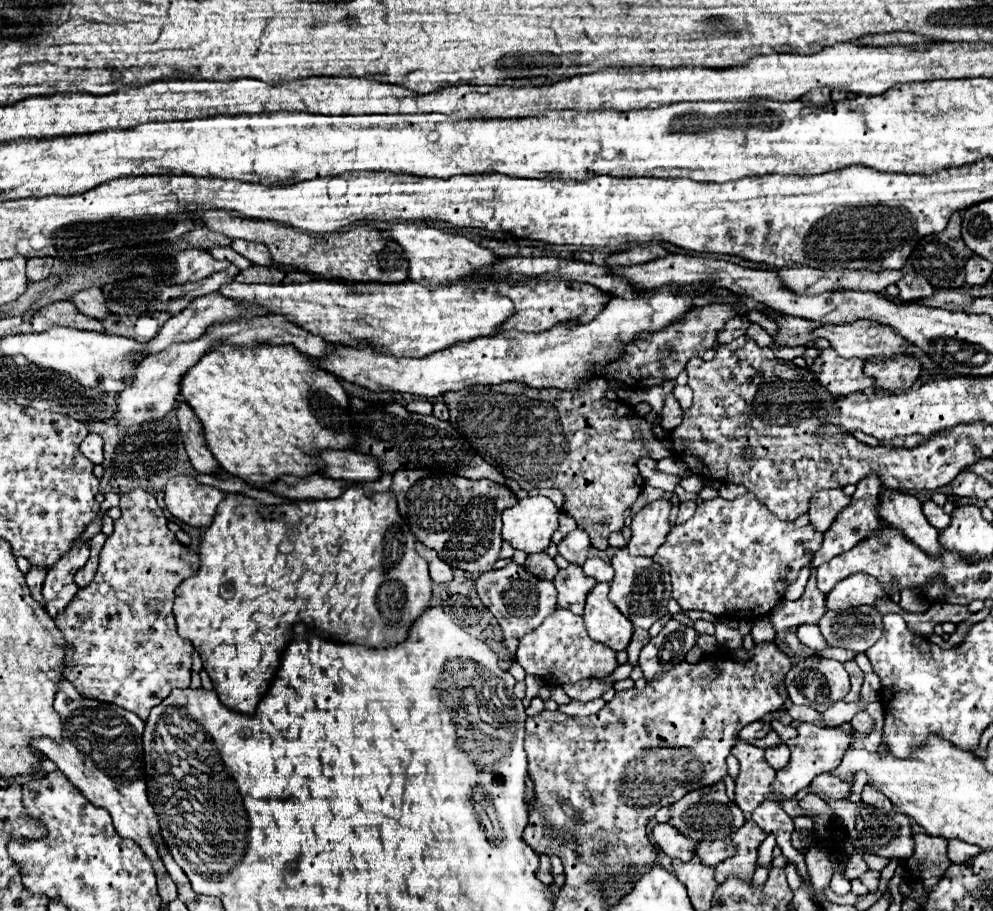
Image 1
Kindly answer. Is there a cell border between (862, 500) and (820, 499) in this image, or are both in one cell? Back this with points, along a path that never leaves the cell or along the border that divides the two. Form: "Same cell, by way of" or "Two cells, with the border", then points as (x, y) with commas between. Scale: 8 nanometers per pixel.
Two cells, with the border (822, 534), (828, 531), (836, 516), (851, 504), (852, 496)

